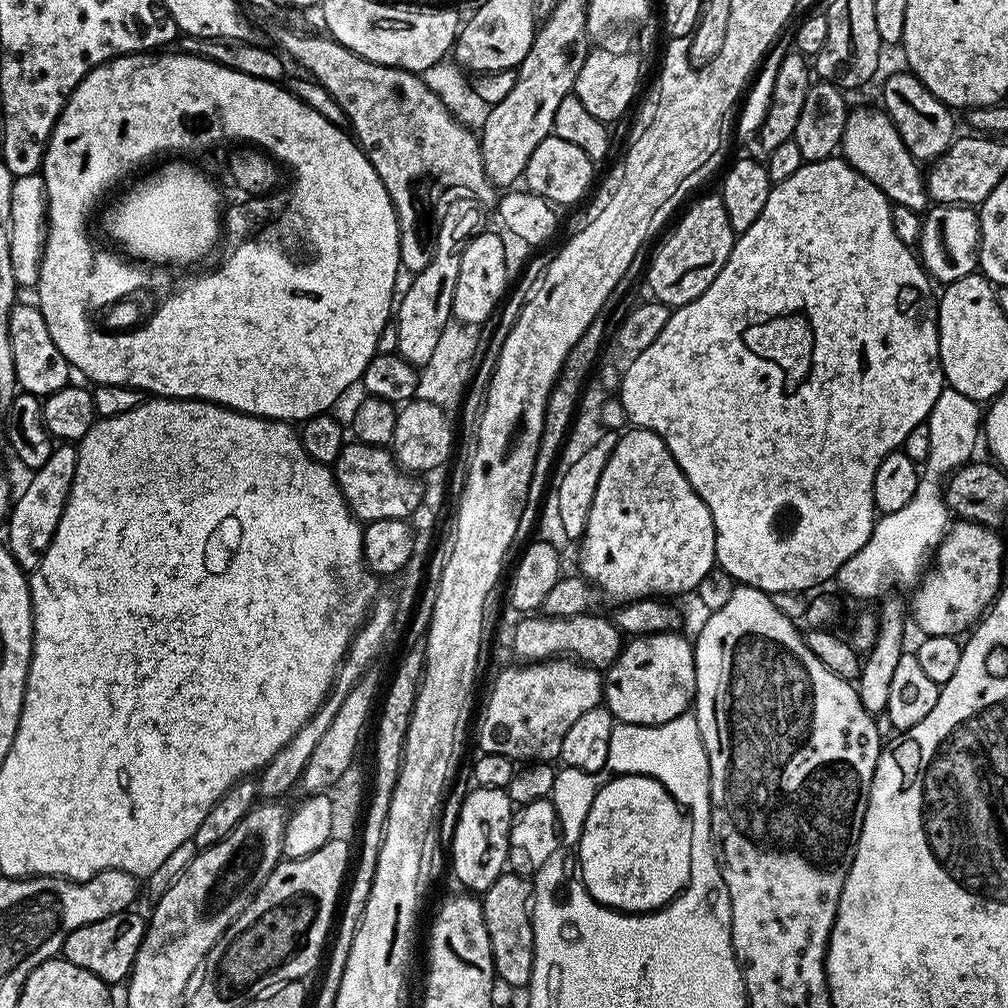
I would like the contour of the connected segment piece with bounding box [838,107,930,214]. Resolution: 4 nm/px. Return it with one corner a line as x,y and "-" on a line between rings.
853,107
847,113
839,151
848,165
866,178
870,178
870,182
874,182
874,186
878,186
878,190
882,190
882,194
886,194
893,205
908,207
919,214
923,213
930,204
925,173
910,154
910,150
906,150
906,142
902,142
887,112
876,108

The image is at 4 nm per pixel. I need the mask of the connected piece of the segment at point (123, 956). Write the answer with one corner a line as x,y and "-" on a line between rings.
136,910
110,914
98,922
78,926
78,930
66,938
62,949
63,959
69,960
74,966
82,966
82,970
90,970
109,986
123,985
131,973
140,944
144,941
145,927
145,917
140,917

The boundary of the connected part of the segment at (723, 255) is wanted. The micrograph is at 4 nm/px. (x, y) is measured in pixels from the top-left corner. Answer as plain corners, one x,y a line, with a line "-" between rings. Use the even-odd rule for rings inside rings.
723,195
704,196
701,200
696,200
688,209
683,209
684,217
680,221
675,221
676,229
665,238
660,244
660,249
652,256
652,265
650,263
646,268
648,274
648,288
653,292
651,294
657,301
675,310
681,308
683,304
694,302
718,278
718,270
726,266
726,258
730,258
730,250
736,245
737,233
733,232
730,226
730,218
726,214

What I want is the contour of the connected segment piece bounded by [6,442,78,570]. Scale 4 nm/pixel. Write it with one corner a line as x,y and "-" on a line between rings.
61,443
59,446
53,447
50,458
46,458
44,465
41,468
35,469
35,471
29,475
32,477
29,478
28,485
21,490
20,497
18,497
17,500
15,497
6,521
6,527
8,527
6,547
8,553
16,559
20,568
31,570
39,566
45,550
48,549
50,542
54,538
54,530
62,518
62,510
68,501
70,486
74,482
74,470
77,466
78,458
76,457
76,448
73,447
71,443

